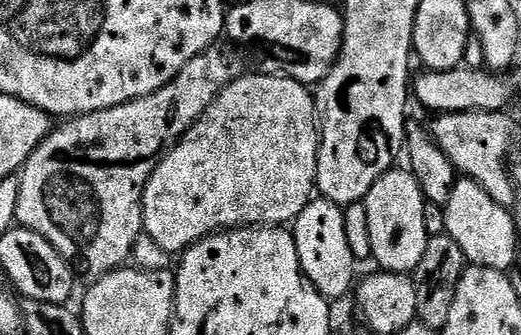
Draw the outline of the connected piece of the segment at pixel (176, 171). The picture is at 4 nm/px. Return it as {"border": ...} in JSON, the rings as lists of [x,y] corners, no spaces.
{"border":[[[269,73],[270,75],[246,75],[231,79],[229,85],[221,91],[208,105],[208,109],[194,122],[185,135],[178,140],[178,144],[160,161],[160,165],[152,173],[148,185],[142,194],[142,225],[144,233],[162,250],[171,253],[181,253],[198,243],[206,236],[215,234],[219,229],[237,229],[239,227],[256,227],[259,225],[290,225],[297,219],[310,200],[315,198],[318,181],[318,145],[320,142],[320,128],[318,113],[314,105],[314,95],[311,88],[284,75]]]}

